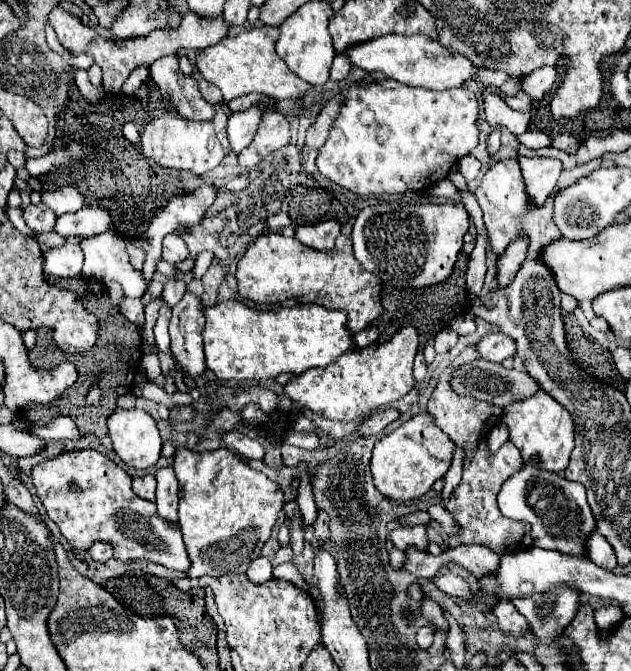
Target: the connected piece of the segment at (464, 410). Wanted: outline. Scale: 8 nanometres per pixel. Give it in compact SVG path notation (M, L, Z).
M468 346L466 350L462 350L462 354L446 368L446 372L440 374L438 384L428 400L428 412L436 418L438 428L444 434L448 434L454 440L454 444L458 444L464 450L462 480L456 486L456 490L452 492L448 506L446 506L446 510L460 524L460 532L450 538L450 548L456 548L460 544L482 544L482 546L490 546L492 550L496 550L497 554L504 555L533 546L532 536L529 533L531 532L530 524L516 522L516 520L502 516L502 512L496 506L496 496L498 496L502 482L506 482L506 478L510 478L510 474L516 474L518 470L522 470L524 462L522 462L520 450L509 440L494 454L490 454L488 446L486 446L486 434L490 432L488 424L496 424L500 420L502 408L492 406L482 400L462 398L462 396L454 394L454 390L450 386L452 372L458 366L470 364L478 358L480 358L480 354L476 352L476 346Z

